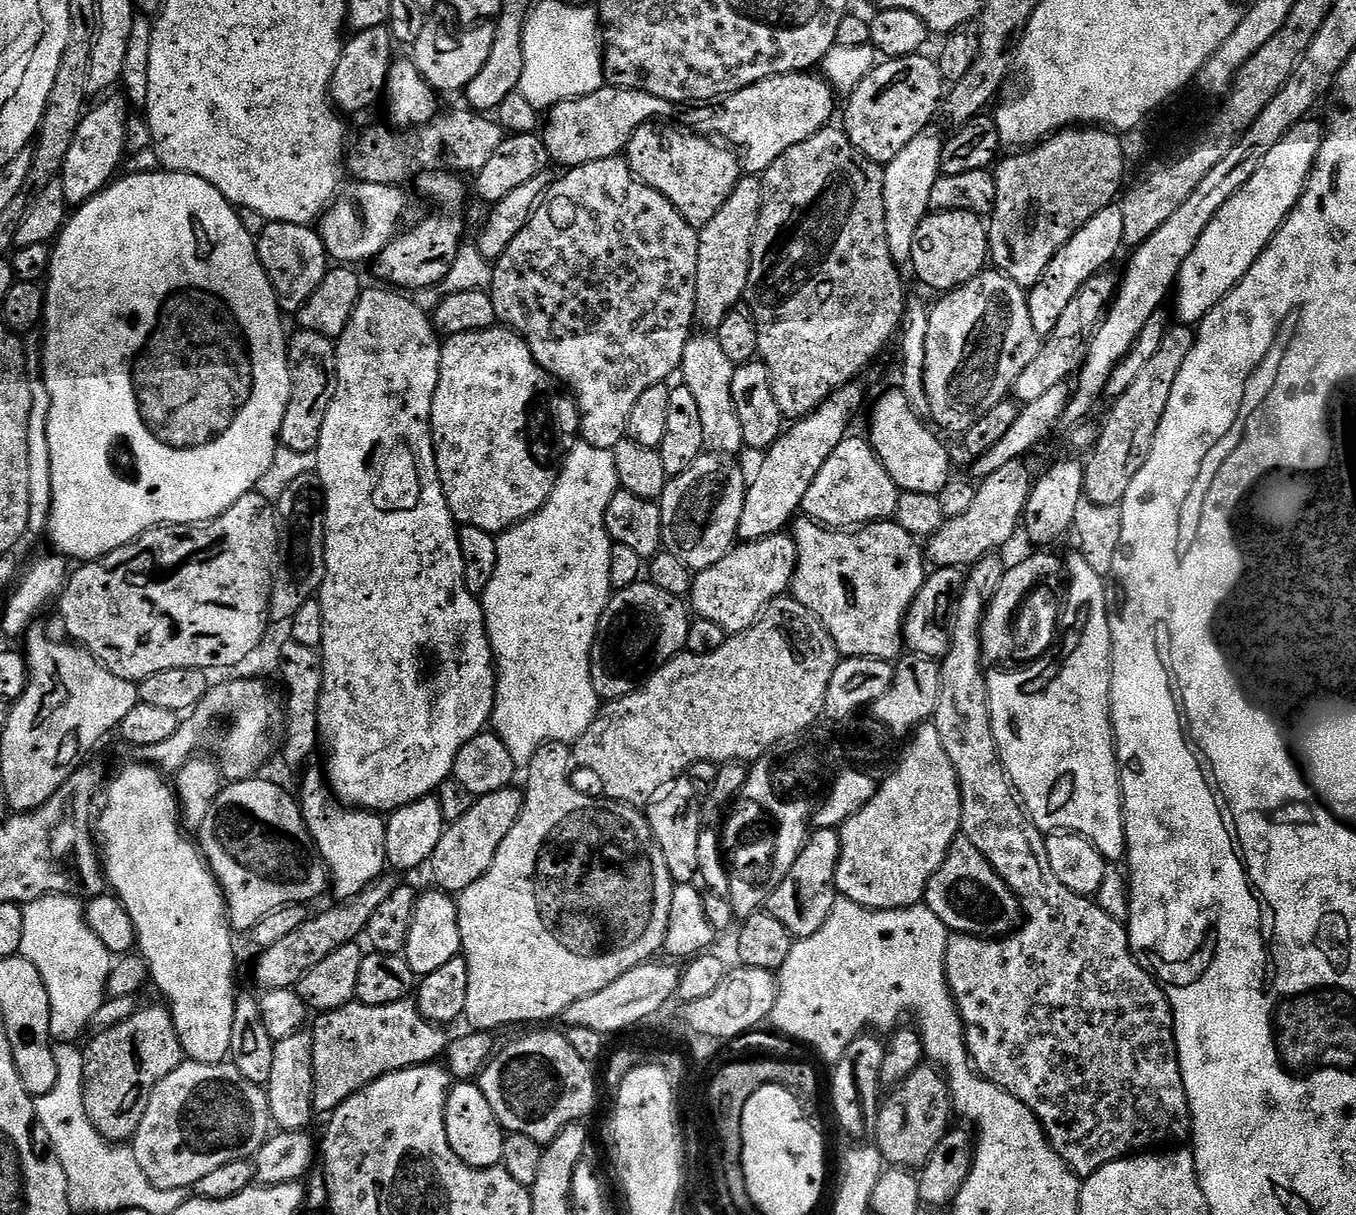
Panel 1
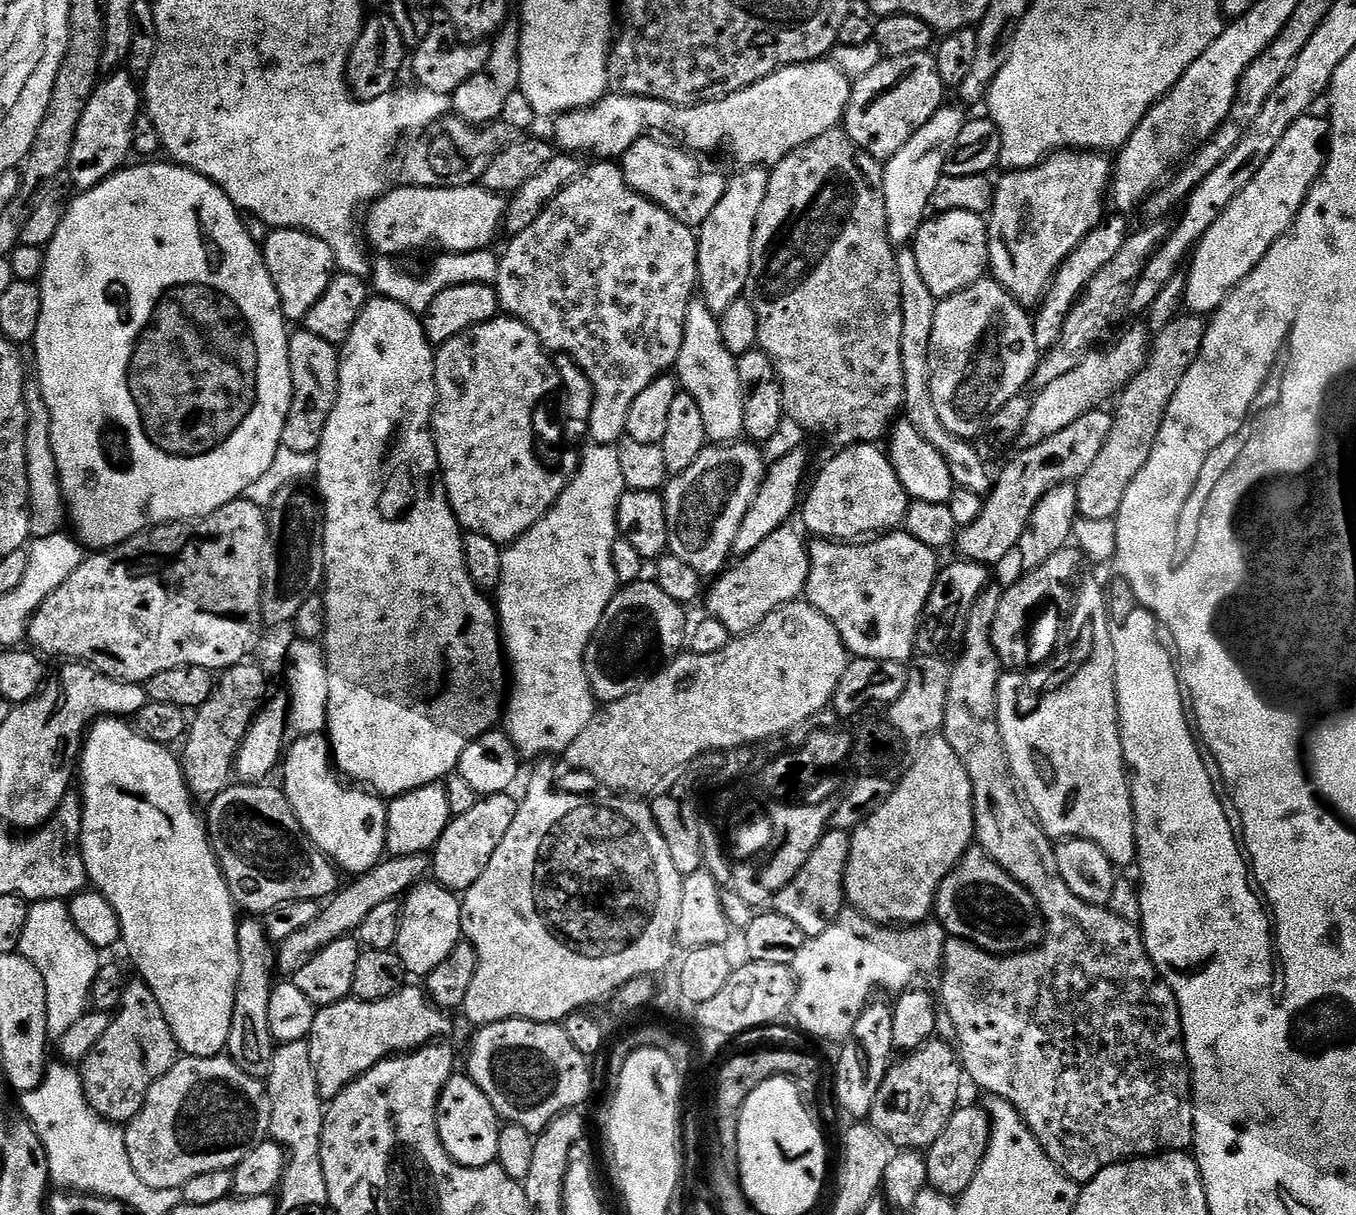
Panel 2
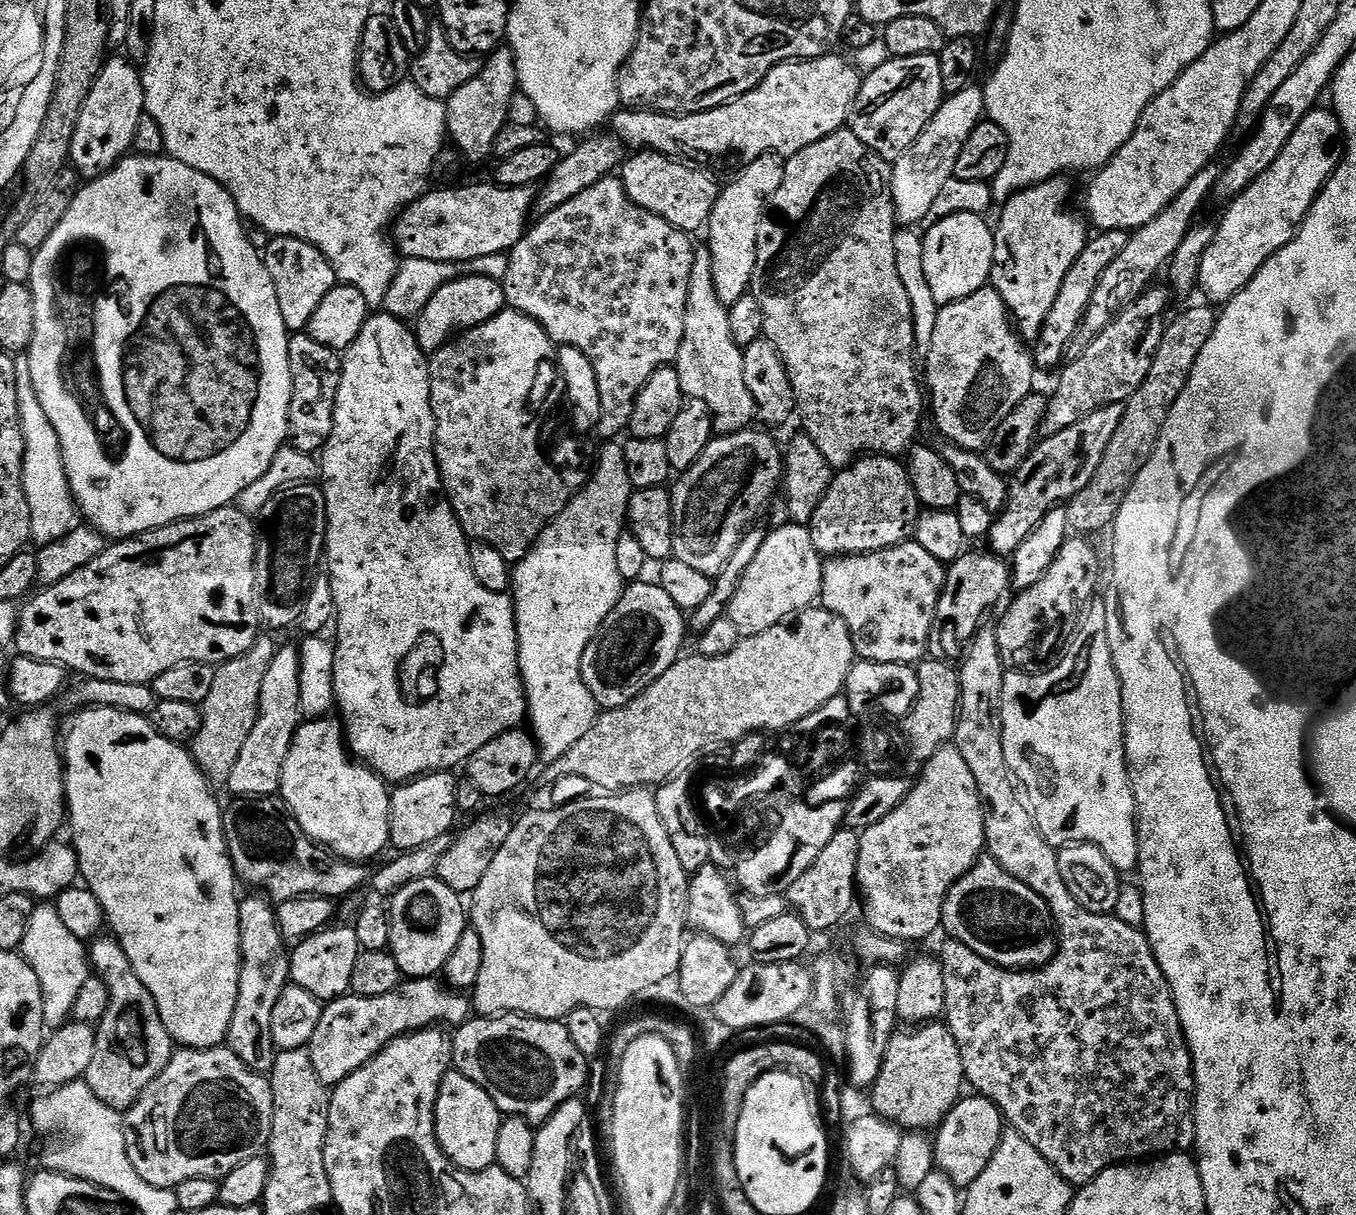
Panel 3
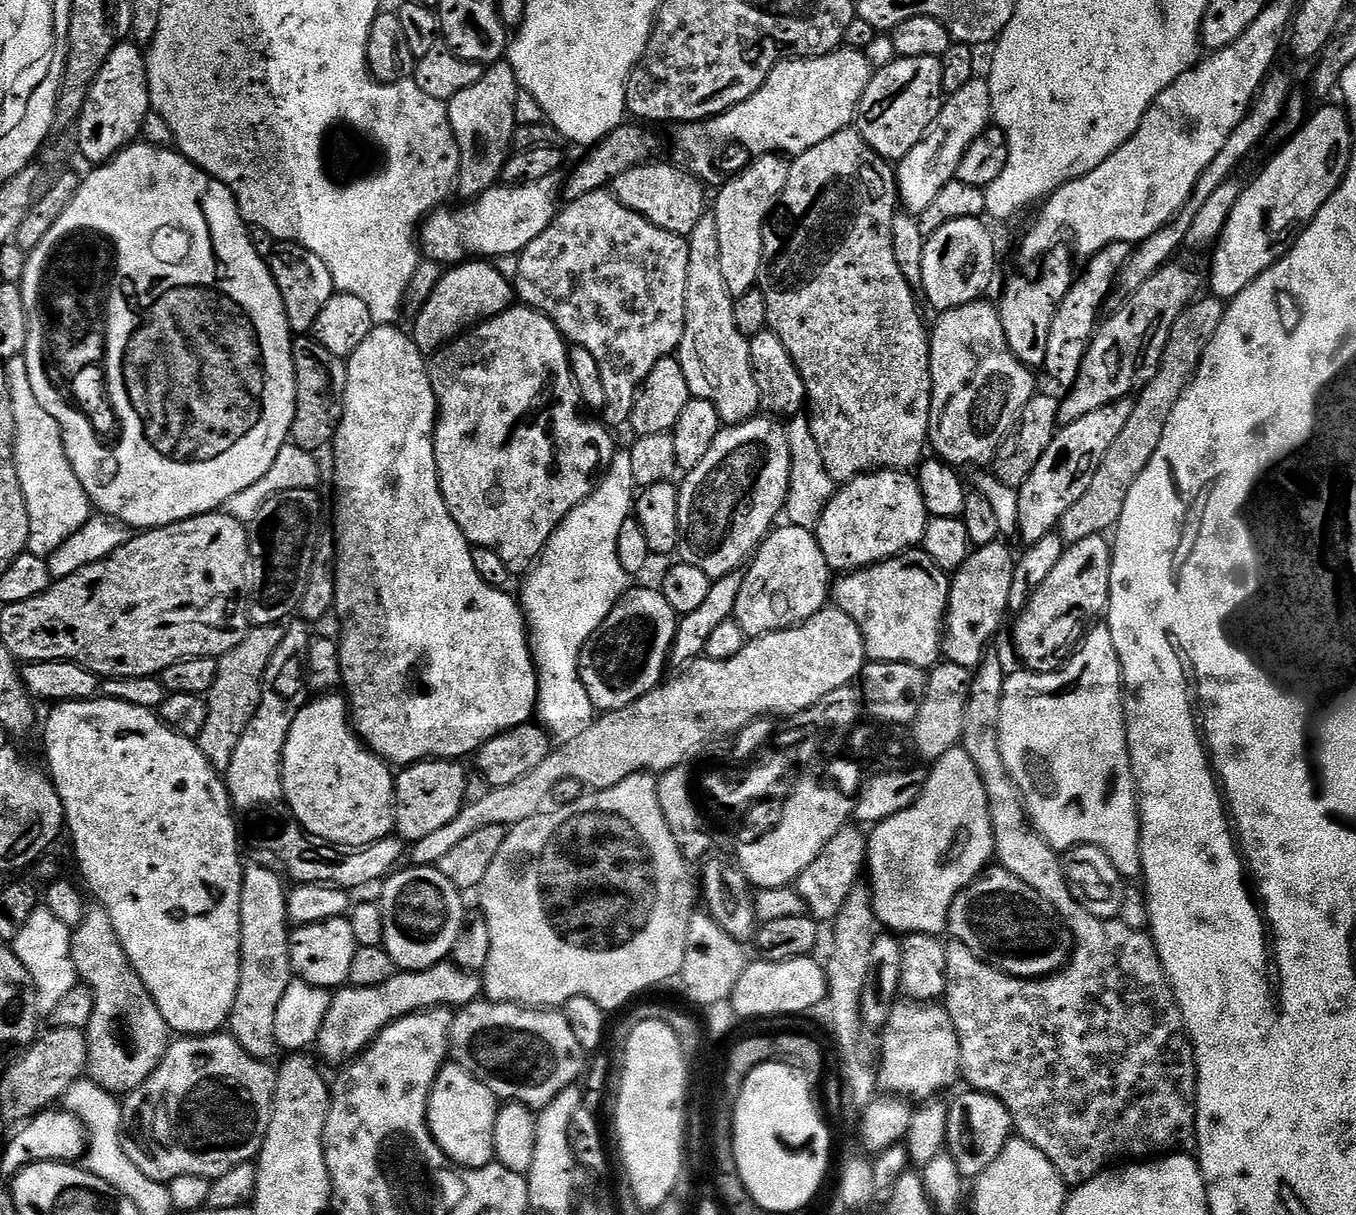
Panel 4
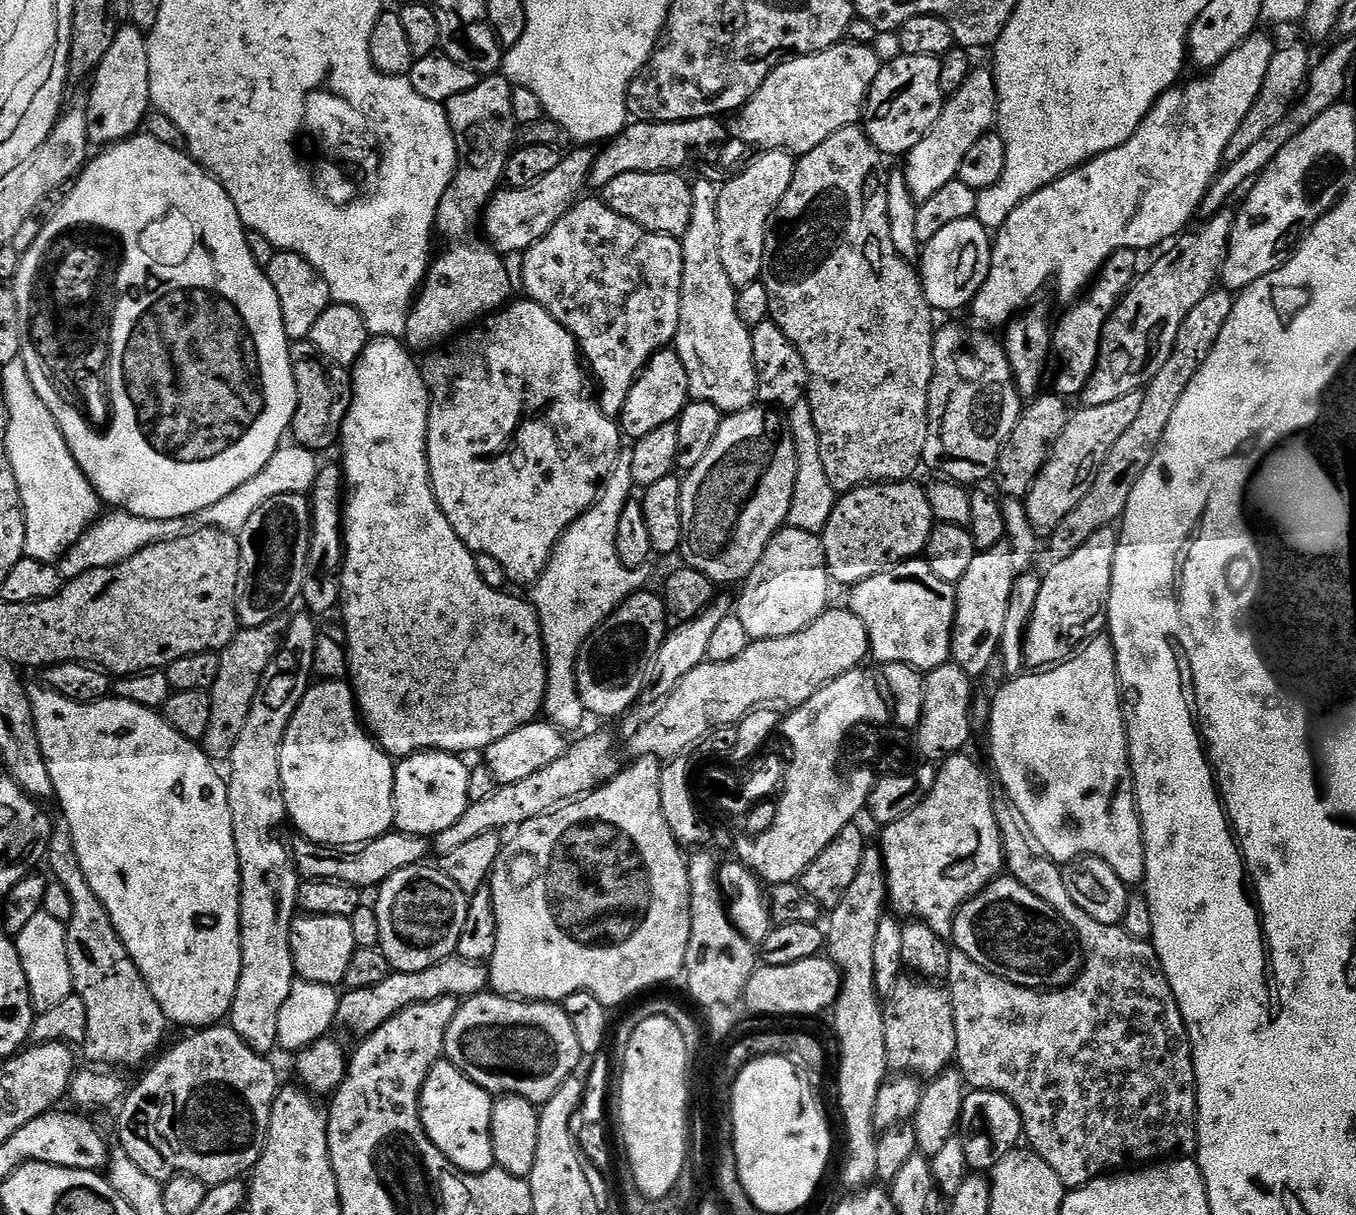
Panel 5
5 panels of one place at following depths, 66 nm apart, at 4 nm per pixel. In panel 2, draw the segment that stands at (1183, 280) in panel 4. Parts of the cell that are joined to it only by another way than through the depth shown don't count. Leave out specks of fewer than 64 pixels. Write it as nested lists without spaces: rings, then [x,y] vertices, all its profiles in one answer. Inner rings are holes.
[[[1143,323],[1132,324],[1105,352],[1100,351],[1094,350],[1089,356],[1082,358],[1082,362],[1078,362],[1078,366],[1074,366],[1070,374],[1062,374],[1062,378],[1057,378],[1055,382],[1050,382],[1050,386],[1035,393],[1037,396],[1032,400],[1030,418],[1018,441],[1021,449],[1033,448],[1046,442],[1046,438],[1054,438],[1054,434],[1066,430],[1070,422],[1103,405],[1100,404],[1103,400],[1111,401],[1123,392],[1148,363],[1150,333]]]

